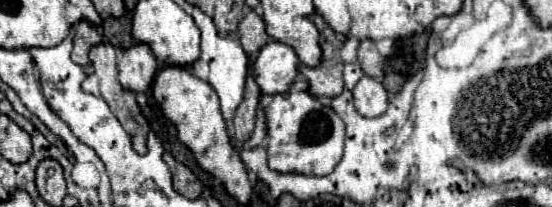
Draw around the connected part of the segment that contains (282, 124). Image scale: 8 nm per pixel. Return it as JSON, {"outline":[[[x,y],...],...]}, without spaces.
{"outline":[[[297,75],[289,87],[289,97],[273,95],[273,101],[265,107],[267,163],[277,173],[323,177],[329,175],[343,157],[345,125],[331,107],[325,107],[317,97],[311,97],[307,87],[303,75]]]}

